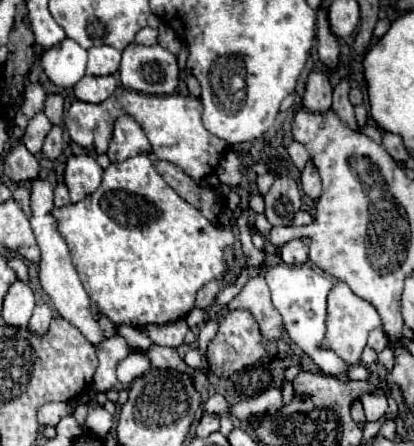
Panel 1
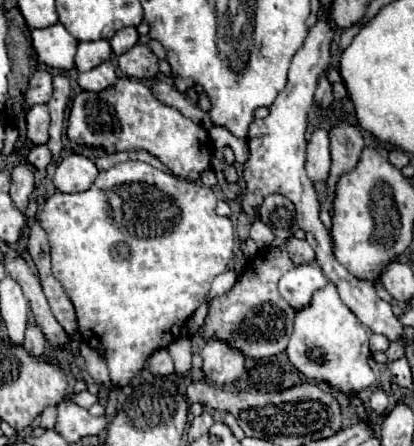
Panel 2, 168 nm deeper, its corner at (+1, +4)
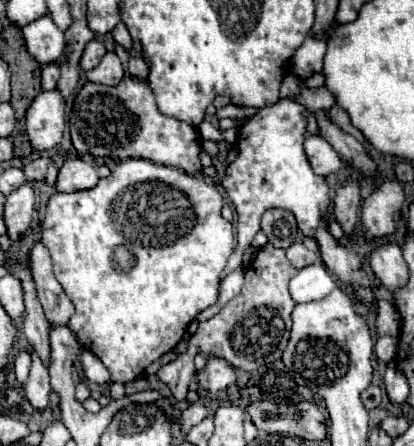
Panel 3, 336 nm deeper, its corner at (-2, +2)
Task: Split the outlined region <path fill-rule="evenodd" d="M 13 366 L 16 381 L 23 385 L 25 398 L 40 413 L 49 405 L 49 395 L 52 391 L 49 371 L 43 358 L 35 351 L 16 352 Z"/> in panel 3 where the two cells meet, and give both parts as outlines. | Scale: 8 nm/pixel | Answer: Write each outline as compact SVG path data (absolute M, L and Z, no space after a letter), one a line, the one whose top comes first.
M26 350L16 352L16 359L14 360L13 366L16 375L16 381L20 385L24 385L27 382L29 376L29 370L31 365L31 356Z
M35 351L29 353L31 365L27 382L23 385L25 398L40 413L49 405L49 395L52 391L49 371L43 358Z

